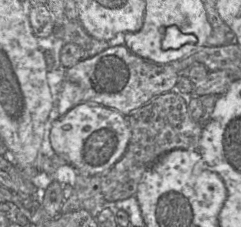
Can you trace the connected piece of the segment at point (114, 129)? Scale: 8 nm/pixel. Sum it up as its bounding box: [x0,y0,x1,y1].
[49,103,131,176]

